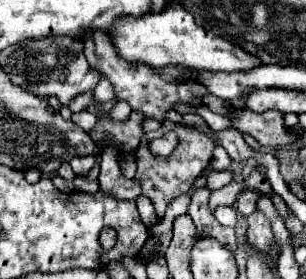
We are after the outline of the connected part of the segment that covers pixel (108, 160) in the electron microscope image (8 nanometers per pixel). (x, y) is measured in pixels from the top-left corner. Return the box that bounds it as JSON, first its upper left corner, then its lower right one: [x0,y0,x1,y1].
[99,145,141,199]

